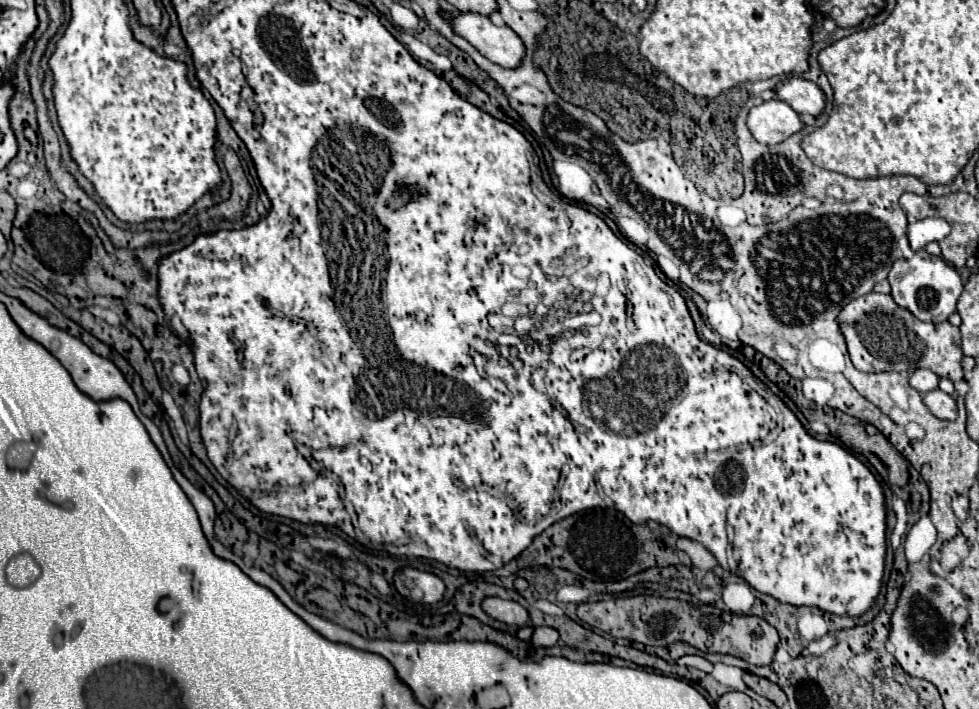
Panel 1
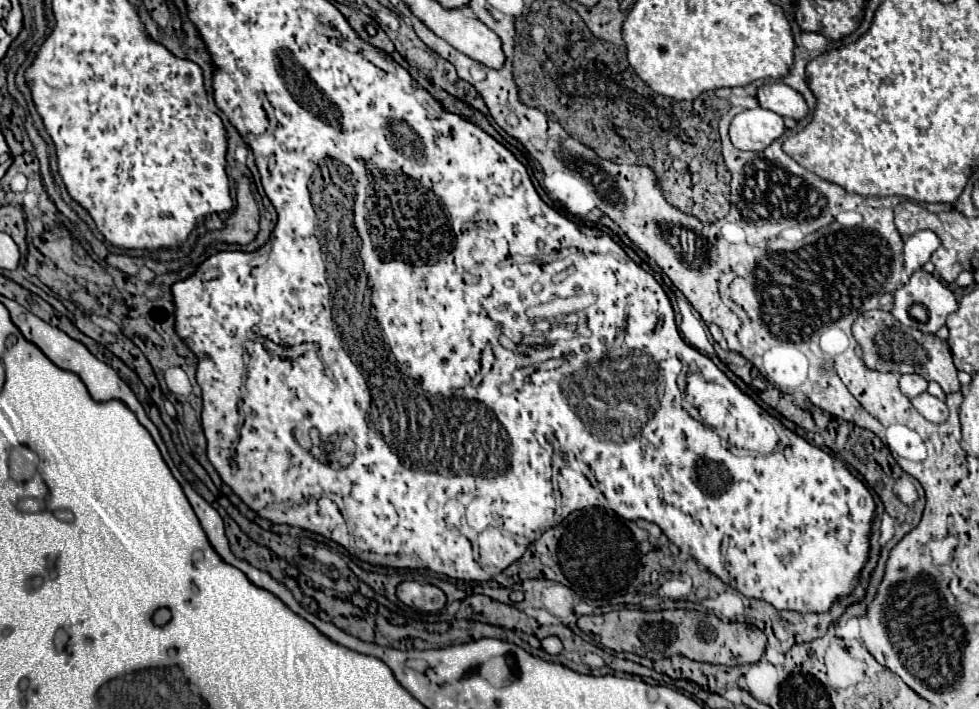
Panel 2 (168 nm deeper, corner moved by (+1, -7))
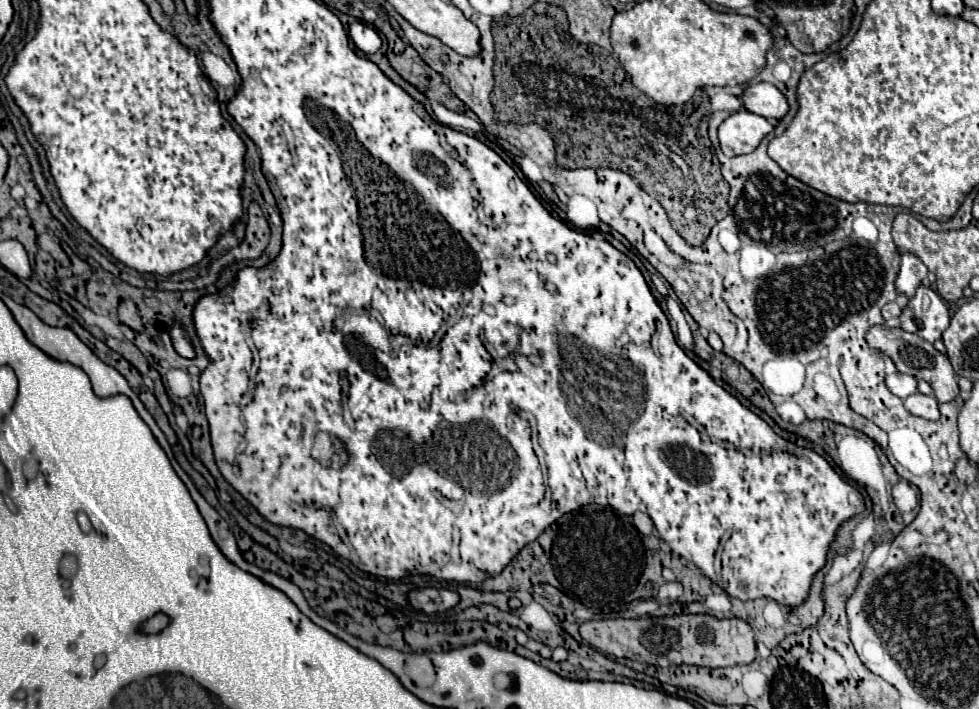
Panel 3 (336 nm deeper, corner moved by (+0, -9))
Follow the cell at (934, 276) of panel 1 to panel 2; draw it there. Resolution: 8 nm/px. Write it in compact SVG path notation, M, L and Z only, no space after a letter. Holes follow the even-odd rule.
M925 269L915 271L911 275L909 283L899 287L893 293L893 299L895 299L895 305L893 305L893 311L891 311L893 317L899 319L903 325L915 327L915 329L919 329L923 333L937 333L939 327L945 325L947 315L953 313L959 307L953 291L941 279L937 279L933 273L927 273ZM913 309L915 309L915 315L913 315Z

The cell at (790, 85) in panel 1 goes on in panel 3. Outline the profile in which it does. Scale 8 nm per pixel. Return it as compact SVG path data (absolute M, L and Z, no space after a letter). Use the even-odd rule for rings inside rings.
M748 83L738 99L746 111L766 119L782 119L788 113L786 97L772 83Z

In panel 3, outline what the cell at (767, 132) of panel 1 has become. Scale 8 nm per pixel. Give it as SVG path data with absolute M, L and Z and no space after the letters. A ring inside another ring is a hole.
M740 109L720 123L718 127L720 149L728 157L750 153L772 131L774 127L764 117L754 115L746 109Z

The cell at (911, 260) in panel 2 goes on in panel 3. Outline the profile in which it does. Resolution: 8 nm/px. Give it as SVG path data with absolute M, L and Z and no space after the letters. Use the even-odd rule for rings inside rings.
M904 253L900 261L900 271L896 277L896 291L906 297L914 297L918 285L922 285L926 275L928 275L926 265L918 257Z

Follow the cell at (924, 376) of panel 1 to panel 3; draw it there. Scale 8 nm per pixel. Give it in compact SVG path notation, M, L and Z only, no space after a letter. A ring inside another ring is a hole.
M894 373L894 375L886 375L884 383L888 385L888 389L898 395L900 399L906 399L908 395L916 393L916 379L912 375L906 373Z

